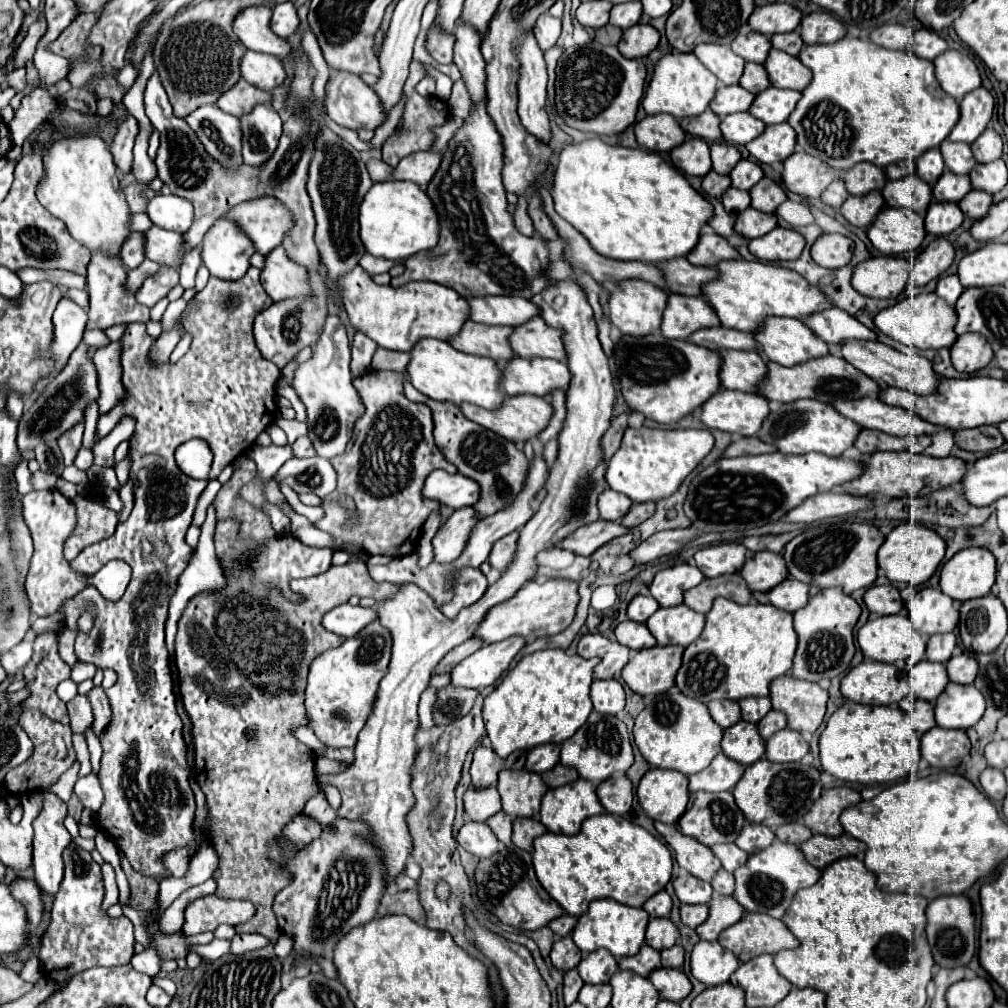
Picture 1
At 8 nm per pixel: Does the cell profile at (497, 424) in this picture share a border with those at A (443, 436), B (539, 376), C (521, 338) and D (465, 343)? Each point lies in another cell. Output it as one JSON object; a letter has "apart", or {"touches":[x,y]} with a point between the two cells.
{"A":{"touches":[487,428]},"B":{"touches":[528,394]},"C":"apart","D":"apart"}

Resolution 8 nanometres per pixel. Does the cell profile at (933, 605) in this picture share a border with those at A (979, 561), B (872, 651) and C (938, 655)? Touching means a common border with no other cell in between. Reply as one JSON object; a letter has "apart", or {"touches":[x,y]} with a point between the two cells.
{"A":{"touches":[944,592]},"B":{"touches":[915,628]},"C":{"touches":[941,633]}}

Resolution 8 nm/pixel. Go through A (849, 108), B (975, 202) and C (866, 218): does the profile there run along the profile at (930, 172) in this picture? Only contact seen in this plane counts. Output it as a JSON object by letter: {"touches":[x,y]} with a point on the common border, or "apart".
{"A":{"touches":[925,151]},"B":"apart","C":"apart"}

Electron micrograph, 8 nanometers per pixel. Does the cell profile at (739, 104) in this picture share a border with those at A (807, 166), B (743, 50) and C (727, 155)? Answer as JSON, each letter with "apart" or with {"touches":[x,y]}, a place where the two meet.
{"A":"apart","B":"apart","C":"apart"}

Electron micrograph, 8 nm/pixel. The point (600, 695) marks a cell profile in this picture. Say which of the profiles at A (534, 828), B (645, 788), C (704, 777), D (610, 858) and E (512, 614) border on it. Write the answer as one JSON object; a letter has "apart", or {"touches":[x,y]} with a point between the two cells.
{"A":"apart","B":"apart","C":"apart","D":"apart","E":"apart"}

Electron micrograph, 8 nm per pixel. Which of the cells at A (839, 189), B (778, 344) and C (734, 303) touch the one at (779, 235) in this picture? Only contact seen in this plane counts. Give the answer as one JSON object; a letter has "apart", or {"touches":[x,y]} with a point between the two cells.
{"A":"apart","B":"apart","C":{"touches":[765,261]}}

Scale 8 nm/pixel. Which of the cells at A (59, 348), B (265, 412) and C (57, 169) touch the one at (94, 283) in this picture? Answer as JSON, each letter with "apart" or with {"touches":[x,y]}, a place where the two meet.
{"A":{"touches":[87,320]},"B":{"touches":[136,321]},"C":{"touches":[105,254]}}

